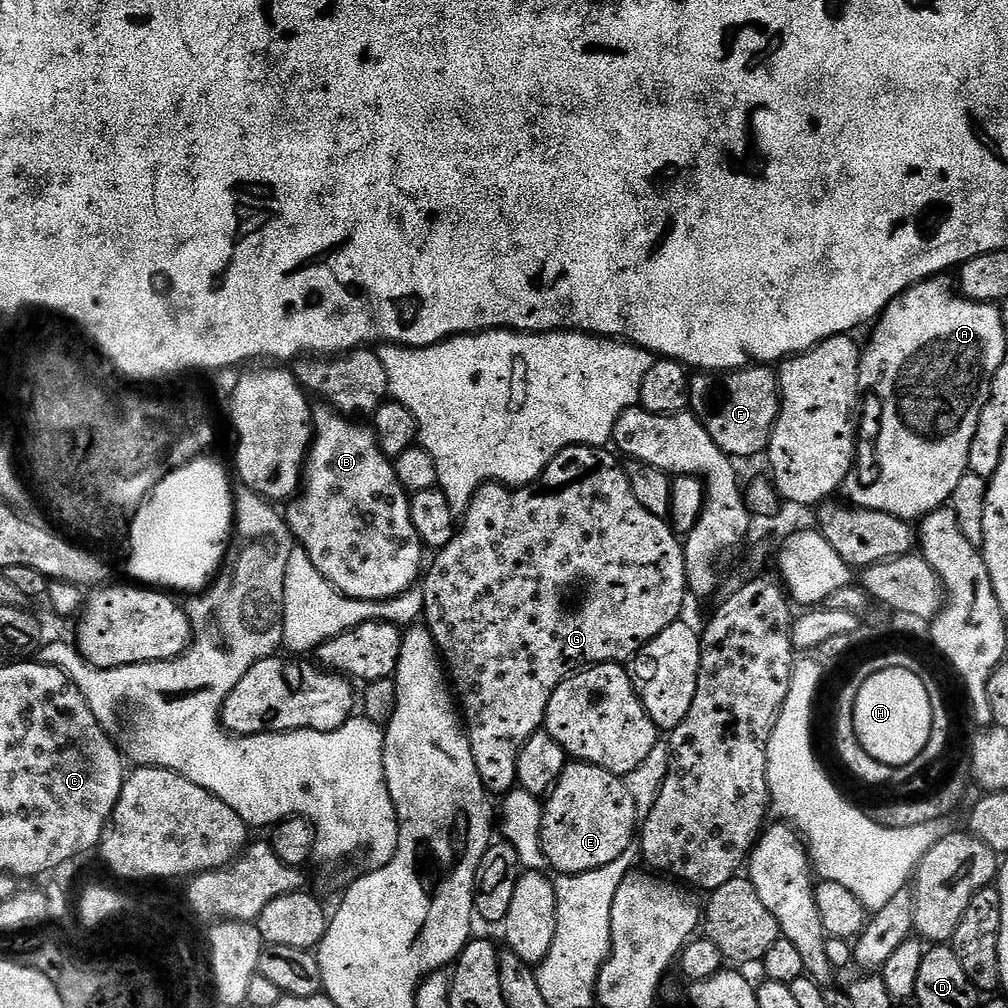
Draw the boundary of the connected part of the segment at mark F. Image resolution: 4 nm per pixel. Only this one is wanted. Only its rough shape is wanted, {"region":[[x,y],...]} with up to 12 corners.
{"region":[[696,374],[690,411],[728,456],[767,453],[778,376]]}

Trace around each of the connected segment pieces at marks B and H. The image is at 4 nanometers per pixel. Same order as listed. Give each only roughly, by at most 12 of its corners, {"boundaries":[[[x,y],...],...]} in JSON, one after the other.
{"boundaries":[[[313,407],[286,504],[318,574],[401,596],[426,549],[367,423]],[[918,674],[866,678],[853,712],[866,752],[892,769],[930,742]]]}

